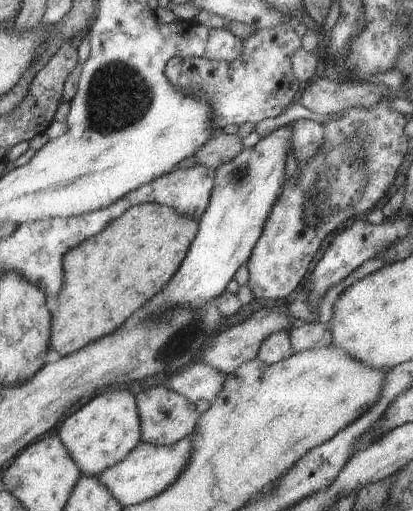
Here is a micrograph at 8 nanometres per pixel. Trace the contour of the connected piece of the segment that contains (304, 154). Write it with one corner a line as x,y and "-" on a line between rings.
298,119
289,126
292,128
292,152
297,163
314,157
324,139
323,124
307,119

